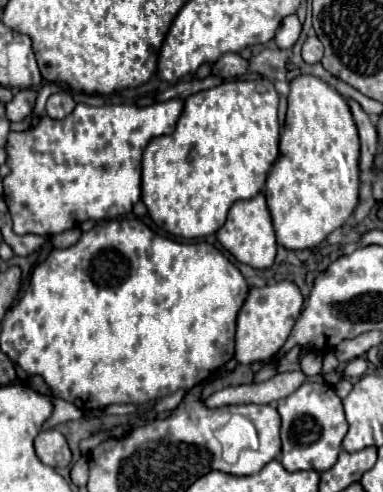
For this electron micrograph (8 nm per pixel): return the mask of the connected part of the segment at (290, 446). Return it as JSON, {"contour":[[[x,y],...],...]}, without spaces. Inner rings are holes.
{"contour":[[[305,382],[293,394],[277,402],[277,412],[281,416],[281,464],[289,472],[325,472],[337,462],[341,442],[347,434],[347,420],[343,414],[343,404],[333,386],[325,382]]]}

